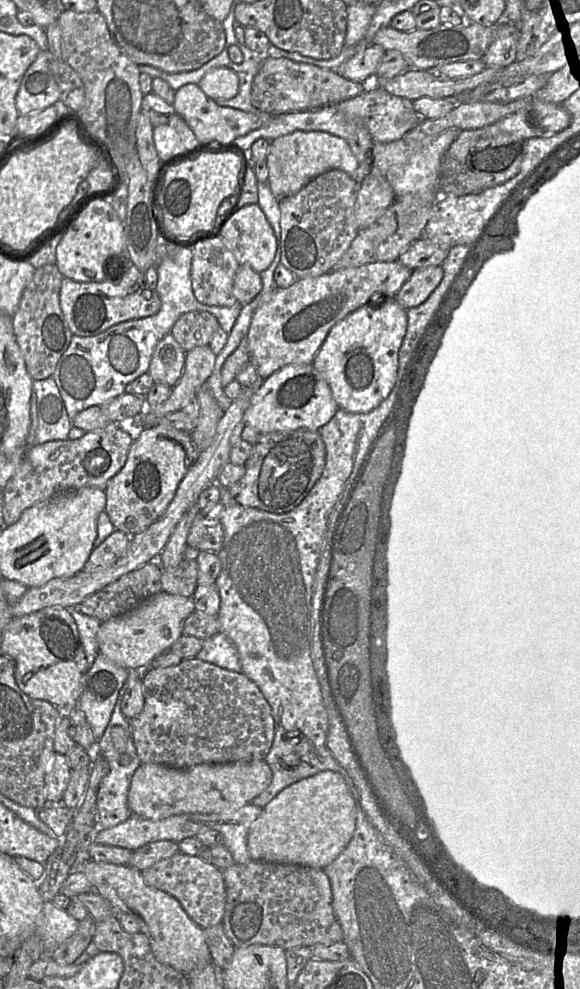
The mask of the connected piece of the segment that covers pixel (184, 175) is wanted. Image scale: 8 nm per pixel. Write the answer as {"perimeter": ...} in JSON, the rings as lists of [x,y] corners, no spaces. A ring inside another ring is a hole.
{"perimeter":[[[205,153],[170,167],[159,195],[167,231],[186,237],[209,230],[218,216],[221,203],[233,194],[240,193],[244,177],[240,159],[234,153]]]}

